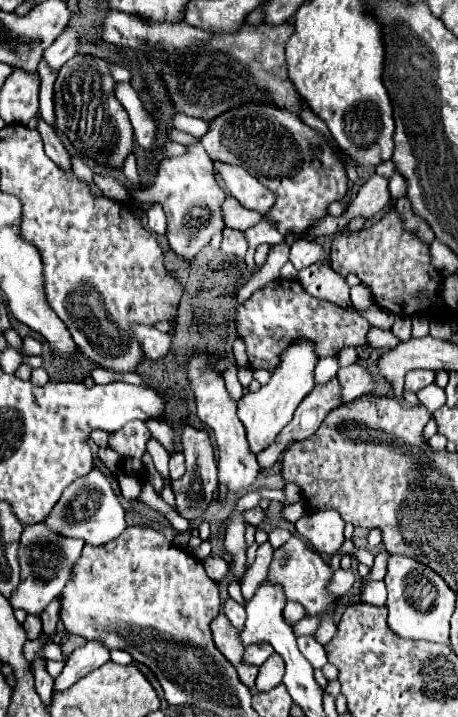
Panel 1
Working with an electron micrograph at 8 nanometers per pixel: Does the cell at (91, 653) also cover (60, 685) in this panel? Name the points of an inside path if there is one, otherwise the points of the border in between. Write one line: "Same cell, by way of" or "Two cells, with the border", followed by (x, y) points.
Same cell, by way of (75, 668)

